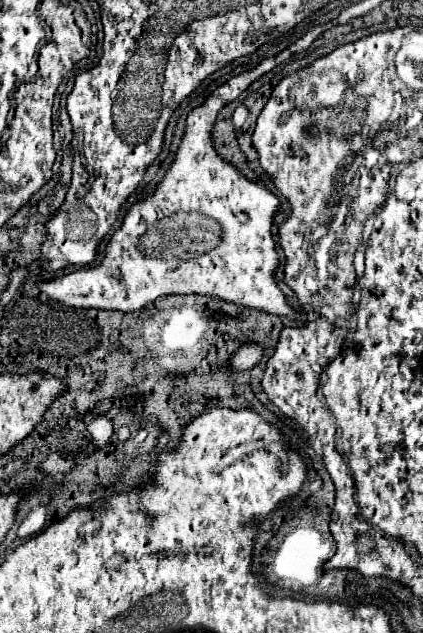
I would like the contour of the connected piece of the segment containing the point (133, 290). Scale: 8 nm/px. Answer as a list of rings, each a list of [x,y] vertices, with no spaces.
[[[319,26],[311,28],[277,57],[264,59],[257,68],[233,76],[213,90],[201,106],[193,108],[185,120],[183,138],[171,168],[149,198],[135,202],[127,210],[121,228],[107,242],[103,260],[97,266],[41,282],[37,284],[39,292],[69,308],[121,312],[141,310],[167,294],[211,294],[277,316],[297,318],[273,280],[279,258],[273,248],[271,224],[279,208],[279,198],[239,176],[229,162],[217,156],[211,146],[211,128],[225,104],[235,100],[265,72],[309,48],[309,40],[317,38],[317,30]]]

